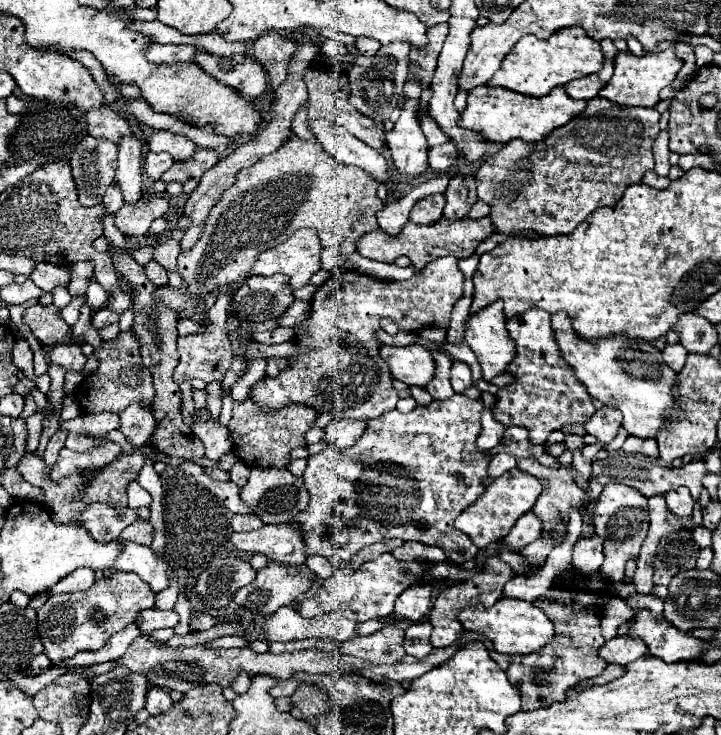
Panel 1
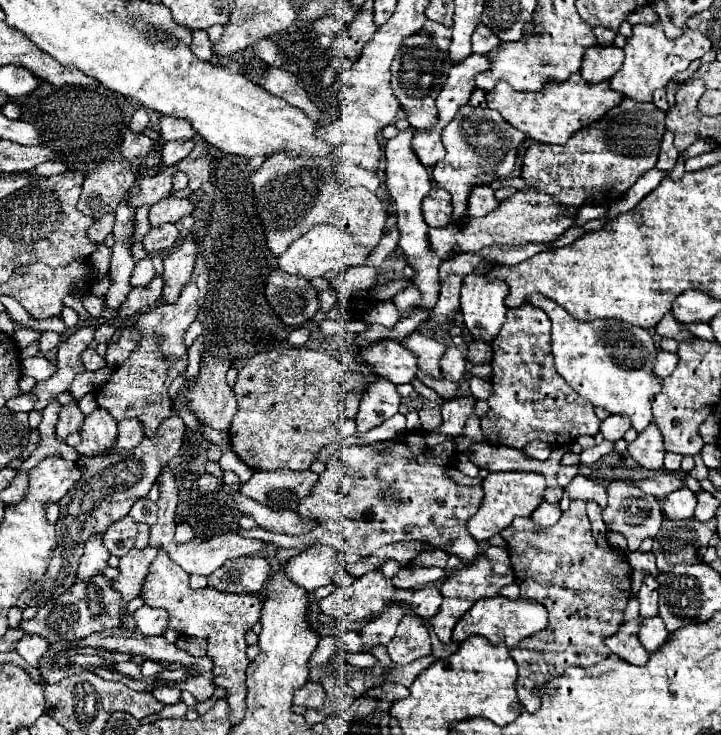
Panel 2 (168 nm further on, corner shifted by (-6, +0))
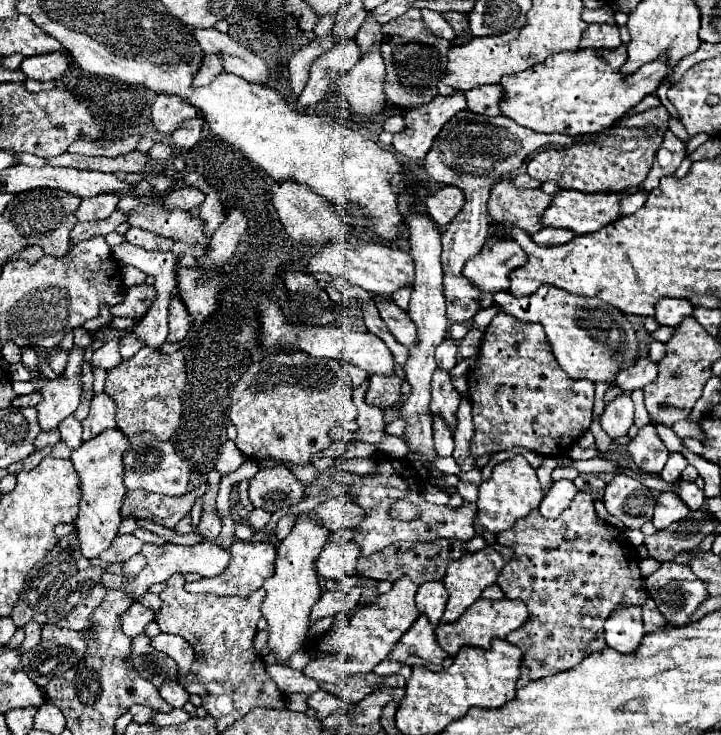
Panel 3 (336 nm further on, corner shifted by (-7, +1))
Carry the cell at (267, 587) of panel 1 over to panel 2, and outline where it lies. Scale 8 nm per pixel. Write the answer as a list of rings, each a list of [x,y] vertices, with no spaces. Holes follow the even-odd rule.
[[[312,546],[310,550],[290,558],[284,564],[284,574],[290,582],[300,586],[306,592],[314,592],[320,586],[332,582],[334,572],[340,568],[340,558],[334,548]]]

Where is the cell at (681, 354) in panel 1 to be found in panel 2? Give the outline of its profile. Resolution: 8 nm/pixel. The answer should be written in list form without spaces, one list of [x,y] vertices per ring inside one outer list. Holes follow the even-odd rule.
[[[658,350],[656,356],[656,364],[654,364],[654,374],[658,378],[666,378],[674,372],[674,368],[678,366],[678,354],[676,352],[666,352],[666,350]]]

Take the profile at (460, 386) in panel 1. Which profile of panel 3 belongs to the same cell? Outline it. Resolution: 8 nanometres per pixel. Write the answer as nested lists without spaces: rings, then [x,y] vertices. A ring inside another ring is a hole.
[[[443,339],[439,349],[435,349],[435,359],[439,369],[451,371],[457,365],[457,343],[453,339]]]

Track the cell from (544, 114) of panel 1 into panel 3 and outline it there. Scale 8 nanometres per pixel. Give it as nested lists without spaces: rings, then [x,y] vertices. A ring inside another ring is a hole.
[[[619,45],[617,49],[579,49],[579,51],[565,51],[559,55],[551,55],[551,59],[537,63],[535,67],[521,71],[519,75],[507,75],[501,79],[505,87],[505,97],[501,101],[503,115],[511,117],[515,123],[533,129],[537,133],[565,133],[565,135],[595,135],[609,127],[613,127],[631,107],[635,107],[645,95],[653,95],[657,87],[671,79],[671,69],[667,67],[665,55],[659,59],[645,63],[633,75],[621,75],[621,67],[627,57],[627,45]]]

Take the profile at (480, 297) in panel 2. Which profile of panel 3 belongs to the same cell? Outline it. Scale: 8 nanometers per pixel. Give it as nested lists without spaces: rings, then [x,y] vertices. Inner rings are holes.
[[[487,239],[481,251],[471,257],[463,275],[481,291],[481,307],[493,305],[493,295],[509,289],[509,273],[527,263],[525,251],[513,239]]]

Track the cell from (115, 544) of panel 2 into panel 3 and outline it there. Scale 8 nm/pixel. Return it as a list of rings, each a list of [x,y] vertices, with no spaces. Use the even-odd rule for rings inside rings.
[[[123,535],[123,537],[115,537],[111,547],[107,551],[103,551],[103,555],[99,555],[99,559],[107,561],[107,563],[115,563],[115,561],[129,561],[133,555],[137,555],[141,551],[143,543],[135,537],[135,535]]]

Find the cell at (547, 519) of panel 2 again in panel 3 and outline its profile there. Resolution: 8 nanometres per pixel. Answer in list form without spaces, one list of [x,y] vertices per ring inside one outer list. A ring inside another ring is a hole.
[[[569,479],[555,481],[555,483],[549,487],[545,499],[543,499],[541,505],[539,505],[541,515],[547,517],[547,519],[559,517],[559,515],[569,507],[569,503],[573,501],[573,497],[575,497],[577,493],[579,493],[579,489],[573,485],[573,481],[569,481]]]

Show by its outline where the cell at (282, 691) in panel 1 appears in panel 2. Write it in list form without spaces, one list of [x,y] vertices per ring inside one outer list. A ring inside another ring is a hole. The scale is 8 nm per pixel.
[[[306,682],[298,692],[294,692],[294,704],[306,706],[306,708],[318,708],[324,702],[324,688],[320,682]]]

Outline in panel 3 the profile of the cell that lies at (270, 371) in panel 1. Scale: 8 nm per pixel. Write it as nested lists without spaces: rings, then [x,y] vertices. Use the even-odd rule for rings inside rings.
[[[273,353],[253,363],[231,393],[229,421],[237,429],[235,445],[253,461],[281,459],[291,465],[307,465],[309,459],[331,445],[329,429],[337,423],[355,421],[357,409],[351,401],[351,377],[335,359],[317,359],[305,353]]]

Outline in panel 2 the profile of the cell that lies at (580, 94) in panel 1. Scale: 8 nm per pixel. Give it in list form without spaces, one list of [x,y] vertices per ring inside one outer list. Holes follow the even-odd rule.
[[[596,44],[586,50],[580,74],[588,84],[598,84],[598,82],[610,80],[622,66],[622,60],[624,60],[622,48]]]

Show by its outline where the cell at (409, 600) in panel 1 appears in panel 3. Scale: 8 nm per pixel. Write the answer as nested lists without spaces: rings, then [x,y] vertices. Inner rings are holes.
[[[441,581],[423,583],[417,589],[415,603],[417,603],[419,611],[423,615],[427,615],[433,625],[439,625],[443,611],[445,611],[445,605],[447,605],[447,597],[449,597],[449,593]]]

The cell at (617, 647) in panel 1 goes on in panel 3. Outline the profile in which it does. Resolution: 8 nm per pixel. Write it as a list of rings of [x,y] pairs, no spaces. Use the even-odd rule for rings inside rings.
[[[619,605],[605,621],[605,641],[619,653],[633,653],[639,647],[643,635],[645,631],[641,621],[641,607]]]

